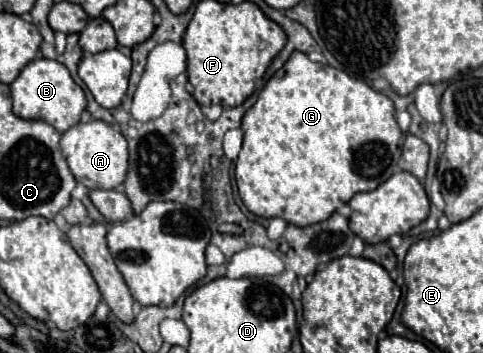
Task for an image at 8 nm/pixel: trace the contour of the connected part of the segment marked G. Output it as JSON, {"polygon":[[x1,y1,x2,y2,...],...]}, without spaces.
{"polygon":[[295,51,289,61,267,81,257,103,243,117,243,149,234,163,234,178,245,207,259,217,281,217,305,227,327,219,355,193,373,191,387,181,401,157,403,133,395,121,393,101,373,91,363,80,345,71,313,63]]}

